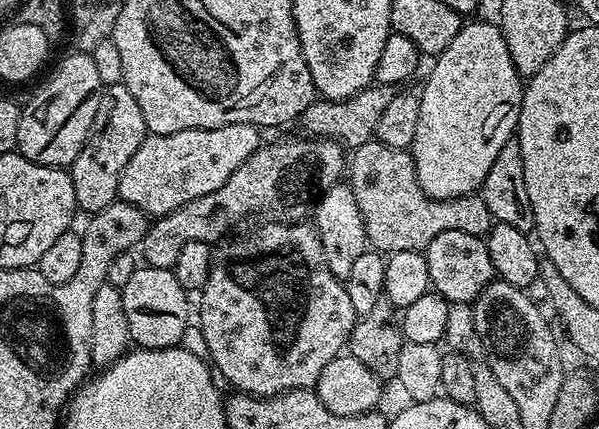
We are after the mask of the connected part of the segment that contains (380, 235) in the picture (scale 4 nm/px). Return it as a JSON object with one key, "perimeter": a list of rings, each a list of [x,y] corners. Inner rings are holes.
{"perimeter":[[[374,137],[365,141],[365,145],[356,147],[350,152],[349,186],[357,201],[357,209],[361,209],[361,221],[365,221],[368,244],[380,253],[424,252],[429,243],[433,241],[433,237],[436,237],[437,233],[441,233],[442,230],[460,230],[482,237],[491,230],[493,220],[482,194],[462,195],[456,199],[429,198],[417,181],[415,162],[410,150],[393,149],[389,145],[380,143]]]}

